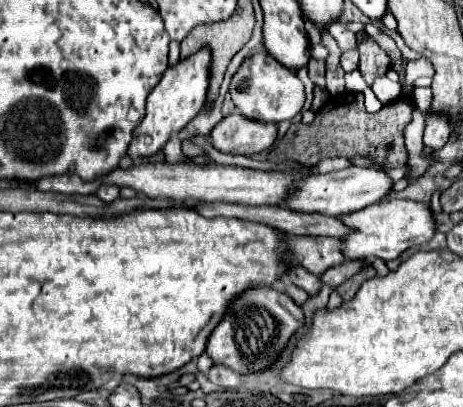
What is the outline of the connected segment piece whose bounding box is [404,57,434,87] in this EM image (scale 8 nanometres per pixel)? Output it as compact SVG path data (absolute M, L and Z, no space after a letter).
M422 57L422 59L416 59L416 61L410 61L408 65L405 66L404 79L407 84L414 87L414 81L418 77L432 77L434 75L434 69L432 69L432 63Z

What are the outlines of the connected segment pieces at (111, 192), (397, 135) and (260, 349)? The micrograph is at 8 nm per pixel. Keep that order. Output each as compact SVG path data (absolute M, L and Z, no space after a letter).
M102 185L102 187L96 191L96 195L98 195L102 201L110 203L110 201L114 201L114 199L120 195L120 189L116 189L116 185Z
M350 93L340 95L340 99L330 97L326 105L316 113L316 119L310 125L292 123L286 131L284 139L270 149L268 159L272 163L286 161L304 161L318 163L324 157L368 157L378 167L404 167L408 161L408 149L404 145L404 127L412 121L412 101L408 97L400 97L388 105L384 105L376 113L368 113L364 109L364 95Z
M274 287L248 289L228 307L226 317L208 339L206 353L214 365L230 367L240 375L264 373L280 359L290 337L300 327L304 327L304 313L284 291Z

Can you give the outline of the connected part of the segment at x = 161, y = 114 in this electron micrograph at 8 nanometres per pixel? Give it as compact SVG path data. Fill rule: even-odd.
M200 49L200 53L180 59L176 65L166 69L164 77L146 99L146 117L134 129L134 135L128 147L128 155L132 159L154 155L156 151L164 147L164 143L170 139L174 131L180 131L190 119L198 115L198 111L204 107L208 97L210 65L212 65L212 53L208 53L208 49Z

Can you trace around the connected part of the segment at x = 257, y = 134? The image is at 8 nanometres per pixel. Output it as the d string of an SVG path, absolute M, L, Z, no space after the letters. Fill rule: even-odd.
M230 113L210 133L212 147L228 155L254 155L268 149L276 139L274 123L246 119L242 113Z

